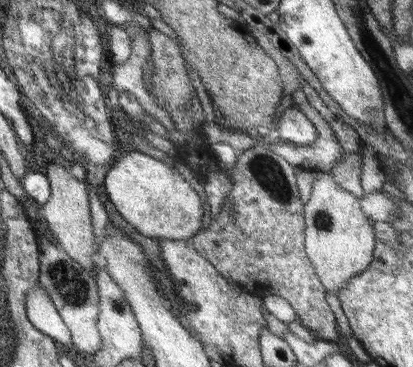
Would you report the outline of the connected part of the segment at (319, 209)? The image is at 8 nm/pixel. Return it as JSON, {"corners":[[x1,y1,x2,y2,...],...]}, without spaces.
{"corners":[[329,173,314,176,309,202,305,205,306,253,315,272,322,277,327,290,338,297,338,292,353,276,359,276,373,262,375,232,367,220,361,199,343,188]]}

